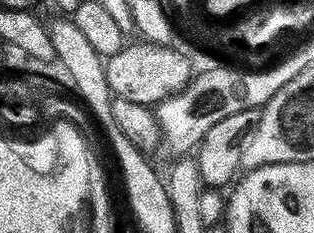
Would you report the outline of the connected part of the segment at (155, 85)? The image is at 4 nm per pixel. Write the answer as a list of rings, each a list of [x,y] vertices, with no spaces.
[[[160,42],[125,43],[118,54],[104,60],[108,89],[115,98],[126,98],[126,102],[138,102],[145,106],[155,106],[160,101],[183,91],[194,76],[192,64],[180,52],[163,48]]]

